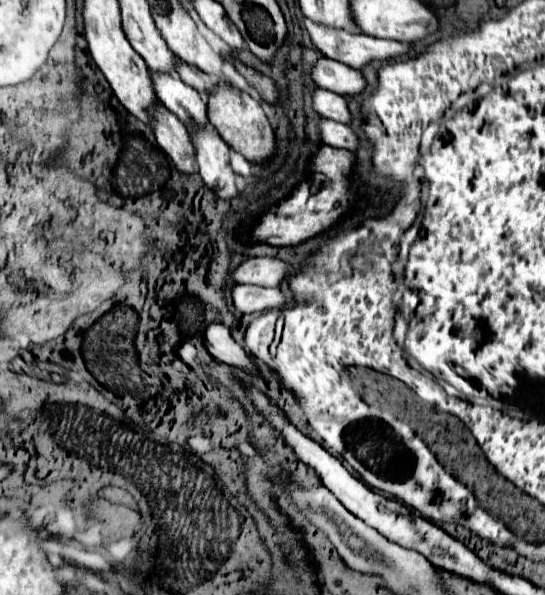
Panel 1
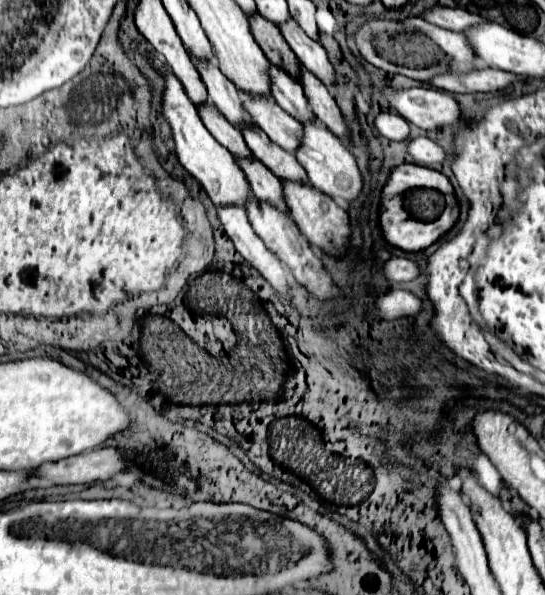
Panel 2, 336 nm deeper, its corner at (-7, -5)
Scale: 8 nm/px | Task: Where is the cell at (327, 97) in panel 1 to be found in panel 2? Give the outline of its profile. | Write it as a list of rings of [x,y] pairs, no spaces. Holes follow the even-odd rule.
[[[382,112],[376,116],[376,130],[380,132],[380,136],[390,138],[390,140],[408,140],[410,136],[410,124],[398,116],[398,114],[390,114],[390,112]]]

